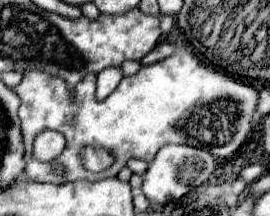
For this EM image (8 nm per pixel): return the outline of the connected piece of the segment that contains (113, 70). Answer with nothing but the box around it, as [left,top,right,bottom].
[96,67,122,99]

